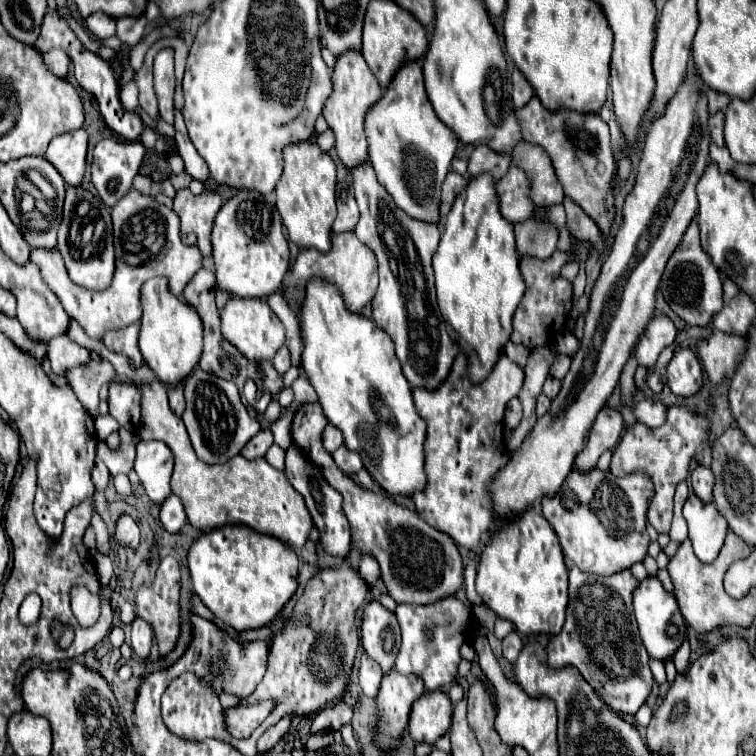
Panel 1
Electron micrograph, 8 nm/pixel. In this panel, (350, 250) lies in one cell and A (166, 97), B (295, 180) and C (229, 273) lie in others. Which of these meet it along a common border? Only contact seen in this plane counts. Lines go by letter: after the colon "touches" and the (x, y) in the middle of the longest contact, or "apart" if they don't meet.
A: apart
B: touches (319, 249)
C: touches (287, 274)

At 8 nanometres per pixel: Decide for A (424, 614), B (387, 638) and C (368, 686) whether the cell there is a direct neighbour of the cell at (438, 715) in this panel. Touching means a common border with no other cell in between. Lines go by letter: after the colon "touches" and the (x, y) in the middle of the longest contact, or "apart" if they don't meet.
A: touches (437, 689)
B: apart
C: apart

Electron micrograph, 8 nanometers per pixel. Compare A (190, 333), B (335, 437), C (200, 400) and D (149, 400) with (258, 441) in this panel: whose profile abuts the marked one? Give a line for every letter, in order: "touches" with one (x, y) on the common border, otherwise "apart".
A: apart
B: apart
C: touches (249, 439)
D: touches (250, 459)

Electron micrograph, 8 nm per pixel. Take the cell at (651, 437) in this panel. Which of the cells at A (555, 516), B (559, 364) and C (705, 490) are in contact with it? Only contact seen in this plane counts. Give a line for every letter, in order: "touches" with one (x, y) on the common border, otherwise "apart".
A: touches (649, 480)
B: apart
C: touches (695, 465)

